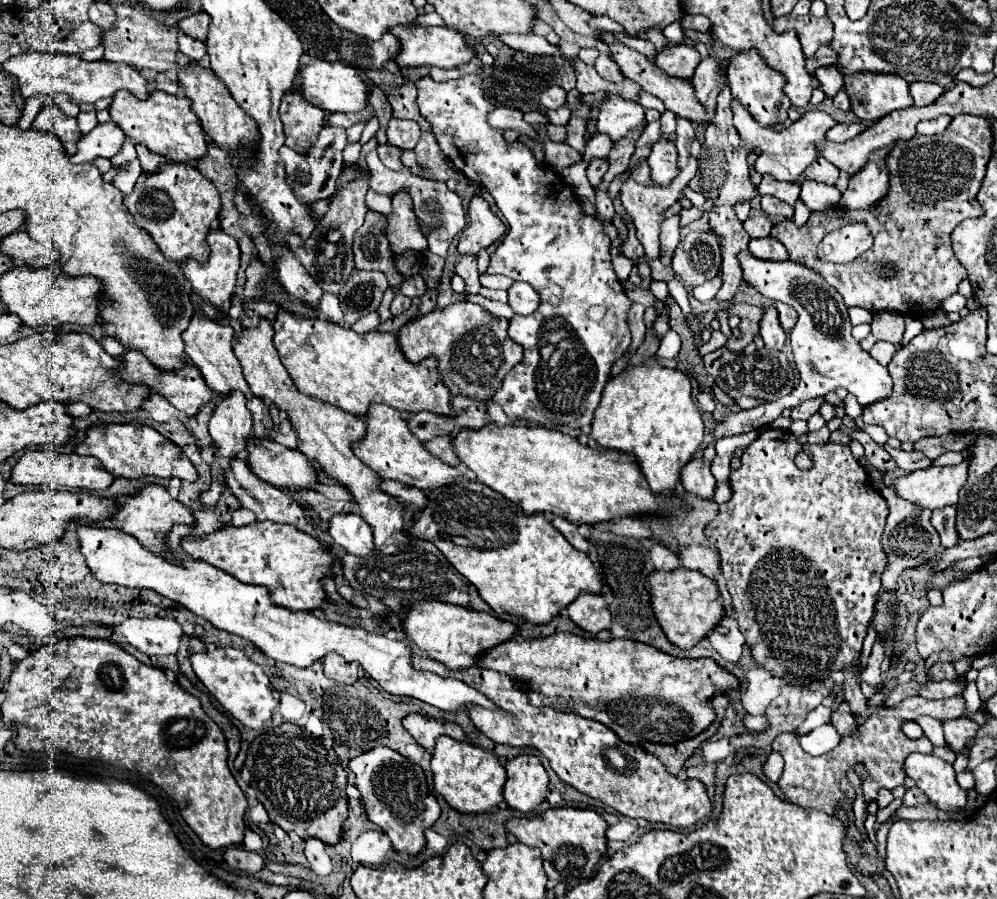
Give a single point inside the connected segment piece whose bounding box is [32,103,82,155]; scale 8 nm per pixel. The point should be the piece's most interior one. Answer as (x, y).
(50, 118)

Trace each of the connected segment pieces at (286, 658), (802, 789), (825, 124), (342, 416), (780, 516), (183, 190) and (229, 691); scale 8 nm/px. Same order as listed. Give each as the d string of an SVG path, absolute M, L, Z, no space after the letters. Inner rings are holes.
M78 525L78 539L80 539L82 555L86 557L86 563L98 581L132 587L132 589L134 587L152 589L184 605L192 613L208 619L214 627L252 641L264 655L276 661L290 663L304 669L304 667L310 667L314 661L322 659L326 653L336 651L348 663L356 661L362 667L362 671L366 671L366 675L378 681L386 693L414 697L444 711L466 709L466 705L472 705L472 703L492 707L490 699L484 699L480 691L468 687L462 681L442 679L434 673L416 671L410 663L412 649L408 647L406 641L392 641L382 633L368 633L360 627L348 627L342 623L326 621L326 619L316 617L314 613L290 611L286 607L276 605L270 599L270 593L266 587L244 585L242 581L236 581L232 575L224 573L222 569L216 569L204 561L194 561L190 555L182 553L178 545L178 537L182 539L182 535L188 535L192 529L194 527L174 527L168 533L168 547L170 551L178 553L178 557L184 561L184 567L172 565L170 561L158 555L152 555L148 549L140 547L132 535L118 529L96 529L96 527Z
M906 697L904 701L900 701L894 707L880 707L876 709L860 727L858 727L858 735L856 737L844 737L840 741L840 745L820 757L812 757L808 755L800 743L798 737L794 733L782 733L774 739L772 749L776 753L780 753L784 757L784 773L778 781L784 797L804 809L820 809L828 815L834 815L836 809L844 809L848 815L846 821L846 835L856 843L862 845L862 841L866 839L866 833L862 833L856 823L854 823L854 799L856 799L856 789L852 787L852 783L848 781L848 771L854 771L856 763L862 763L866 767L866 775L860 775L860 787L862 787L862 795L866 805L870 805L878 791L884 789L896 789L904 783L906 773L904 773L904 761L910 753L932 753L934 747L930 747L930 739L928 737L920 737L920 739L908 739L902 733L902 723L906 721L916 721L922 715L930 715L934 719L940 721L948 721L948 719L958 719L962 717L966 711L964 707L964 699L962 697L950 697L950 699L942 699L942 701L930 701L930 699L922 699L922 697Z
M732 99L732 113L734 113L734 127L738 131L738 135L752 143L754 147L762 149L762 155L756 159L754 171L756 173L770 173L774 175L778 181L794 181L796 177L802 175L802 171L818 157L814 151L814 143L824 141L824 135L830 127L836 125L836 121L824 113L824 111L808 111L804 113L796 123L792 123L788 129L784 131L774 131L772 127L760 127L752 115L748 115L748 111L744 111L744 107L740 107L740 103L736 103L736 99Z
M262 319L256 327L244 327L238 339L234 339L232 347L236 357L242 363L246 383L250 385L250 391L258 399L268 399L272 405L276 405L280 411L284 411L298 435L298 451L306 455L308 459L314 459L320 463L322 471L334 479L338 485L346 487L354 499L354 511L372 527L374 531L374 547L376 555L398 555L404 547L410 545L410 539L402 533L402 513L404 505L396 501L392 495L384 493L380 489L380 477L366 467L352 451L352 445L360 439L364 439L366 423L346 411L340 411L332 405L316 403L316 399L308 399L308 395L300 393L294 381L290 379L288 371L284 371L284 365L280 363L280 357L276 353L276 347L272 343L274 329L272 321Z
M766 429L760 433L760 437L750 443L742 453L742 467L738 471L730 473L730 487L732 487L732 499L724 505L720 505L720 513L716 519L706 527L708 543L712 543L722 559L722 575L726 577L726 587L732 595L734 603L734 619L738 621L738 627L742 635L746 637L746 645L752 651L752 657L756 663L760 663L766 671L780 679L788 679L792 685L804 685L812 681L820 681L828 677L832 671L840 671L852 661L860 657L862 641L866 637L868 621L874 615L874 605L880 593L880 575L884 573L888 559L882 549L880 537L884 531L884 523L888 517L888 505L884 497L874 489L870 477L860 467L860 463L852 457L852 451L848 445L836 445L836 443L824 443L824 445L810 445L800 443L798 437L794 437L790 431L784 429ZM806 449L812 455L814 467L808 471L800 471L794 465L794 457L798 451Z
M162 163L160 171L148 173L134 185L134 191L124 197L124 205L134 215L136 225L146 229L160 251L172 261L196 259L204 261L208 257L206 235L210 231L210 223L218 217L220 211L220 195L212 181L208 181L198 169L188 167L184 163Z
M234 647L204 651L204 653L192 655L190 657L190 663L192 663L192 669L194 669L196 677L204 683L204 687L240 723L244 723L250 729L262 729L272 719L272 711L278 705L278 701L280 701L276 697L276 689L272 687L270 679L262 671L262 667L256 665L256 663L252 663L244 655L244 651L234 649Z

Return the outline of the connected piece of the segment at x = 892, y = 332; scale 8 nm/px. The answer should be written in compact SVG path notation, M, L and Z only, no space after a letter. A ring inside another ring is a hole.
M892 311L876 313L870 327L872 327L872 329L870 329L868 337L860 341L860 347L862 347L864 351L870 351L876 341L888 341L888 343L892 343L892 345L896 345L896 347L902 345L904 319L902 319L900 313L892 313Z

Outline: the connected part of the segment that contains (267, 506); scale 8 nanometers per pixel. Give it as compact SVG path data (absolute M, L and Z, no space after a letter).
M234 457L234 459L230 461L230 467L226 469L226 485L228 485L230 491L236 495L236 499L240 501L240 505L242 505L244 509L250 509L250 511L256 515L258 521L268 519L268 521L276 521L276 523L290 523L290 525L294 525L294 527L300 529L300 531L306 531L306 533L310 533L310 535L316 535L316 533L314 533L314 527L308 525L306 519L304 519L304 517L306 517L306 511L304 511L286 491L276 489L274 485L258 479L258 477L250 471L250 467L248 467L244 461L240 461L238 457Z

